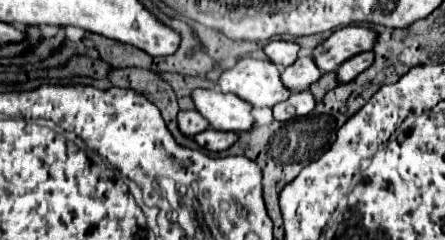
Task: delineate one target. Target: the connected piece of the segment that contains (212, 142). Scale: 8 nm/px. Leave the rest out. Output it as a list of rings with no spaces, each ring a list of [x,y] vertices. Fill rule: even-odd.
[[[204,130],[200,134],[194,136],[194,140],[198,142],[200,148],[206,148],[206,150],[212,150],[212,152],[222,152],[222,150],[228,150],[236,140],[238,140],[240,134],[236,132],[220,132],[220,130]]]

